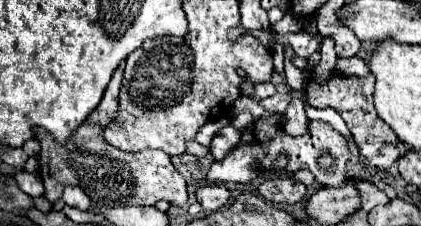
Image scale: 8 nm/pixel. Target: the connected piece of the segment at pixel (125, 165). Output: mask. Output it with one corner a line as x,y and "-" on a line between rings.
124,65
116,69
108,89
94,109
94,113
80,125
80,131
74,133
68,145
56,145
50,133
36,129
36,139
42,145
40,151
40,177
44,181
44,199
56,203
62,199
62,191
68,185
78,185
86,191
92,203
100,207
120,207
120,205
154,205
160,199
170,201
172,205
186,205
186,179
174,169
170,155
164,151
150,153
126,153
104,141
104,129
116,119
118,113
118,93
122,81

